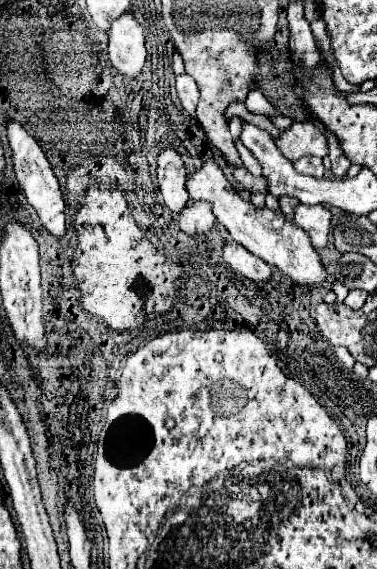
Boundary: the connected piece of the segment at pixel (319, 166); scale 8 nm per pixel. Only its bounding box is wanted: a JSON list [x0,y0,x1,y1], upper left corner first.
[293,157,323,177]

